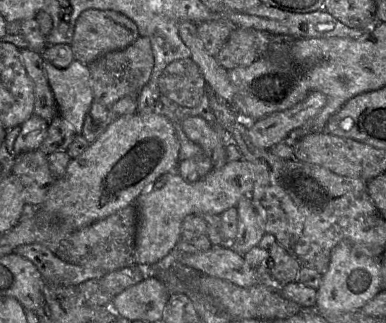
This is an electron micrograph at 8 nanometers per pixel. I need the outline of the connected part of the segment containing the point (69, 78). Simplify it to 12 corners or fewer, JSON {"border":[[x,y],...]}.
{"border":[[88,66],[43,67],[59,116],[80,135],[94,101]]}

